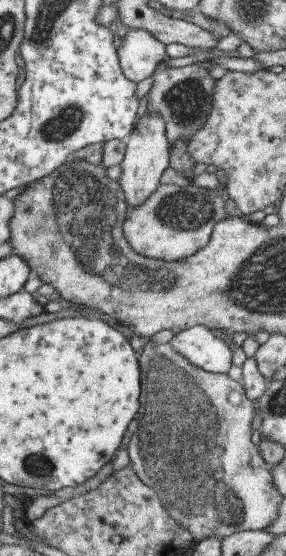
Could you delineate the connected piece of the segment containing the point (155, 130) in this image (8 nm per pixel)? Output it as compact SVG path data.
M145 113L140 116L131 135L120 169L122 170L118 184L122 190L127 208L143 203L149 195L153 195L159 187L159 178L168 167L169 146L165 136L165 123L157 113Z

